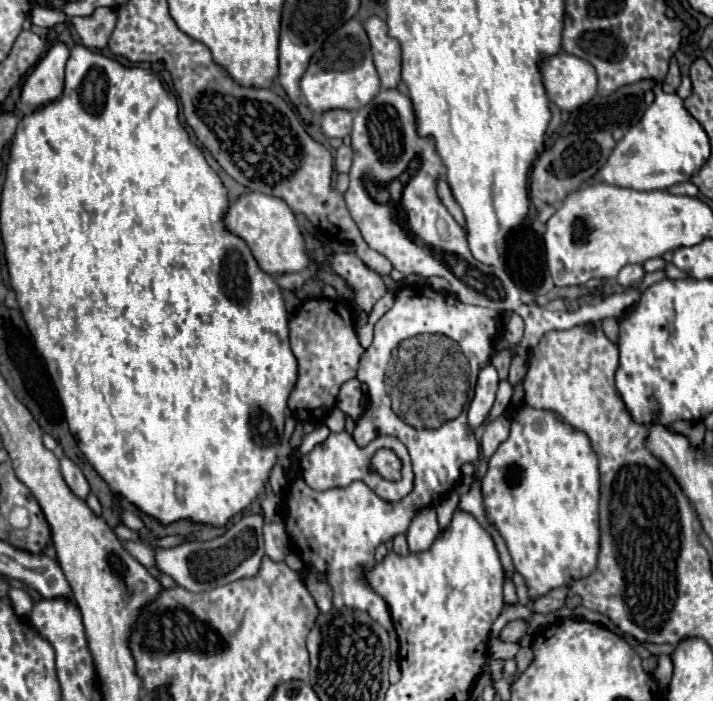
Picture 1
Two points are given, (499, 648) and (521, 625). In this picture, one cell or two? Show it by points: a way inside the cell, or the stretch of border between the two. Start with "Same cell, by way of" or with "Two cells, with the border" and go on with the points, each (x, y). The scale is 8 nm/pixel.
Two cells, with the border (499, 635), (503, 640), (506, 640), (507, 642), (518, 642), (527, 633)

